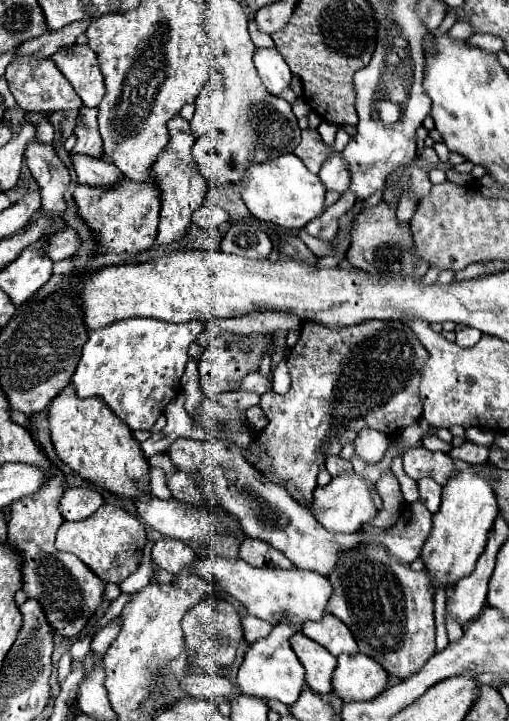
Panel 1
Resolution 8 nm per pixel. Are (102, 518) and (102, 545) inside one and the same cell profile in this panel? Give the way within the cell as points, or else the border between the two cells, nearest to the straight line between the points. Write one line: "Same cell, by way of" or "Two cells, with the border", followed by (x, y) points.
Same cell, by way of (92, 534)

